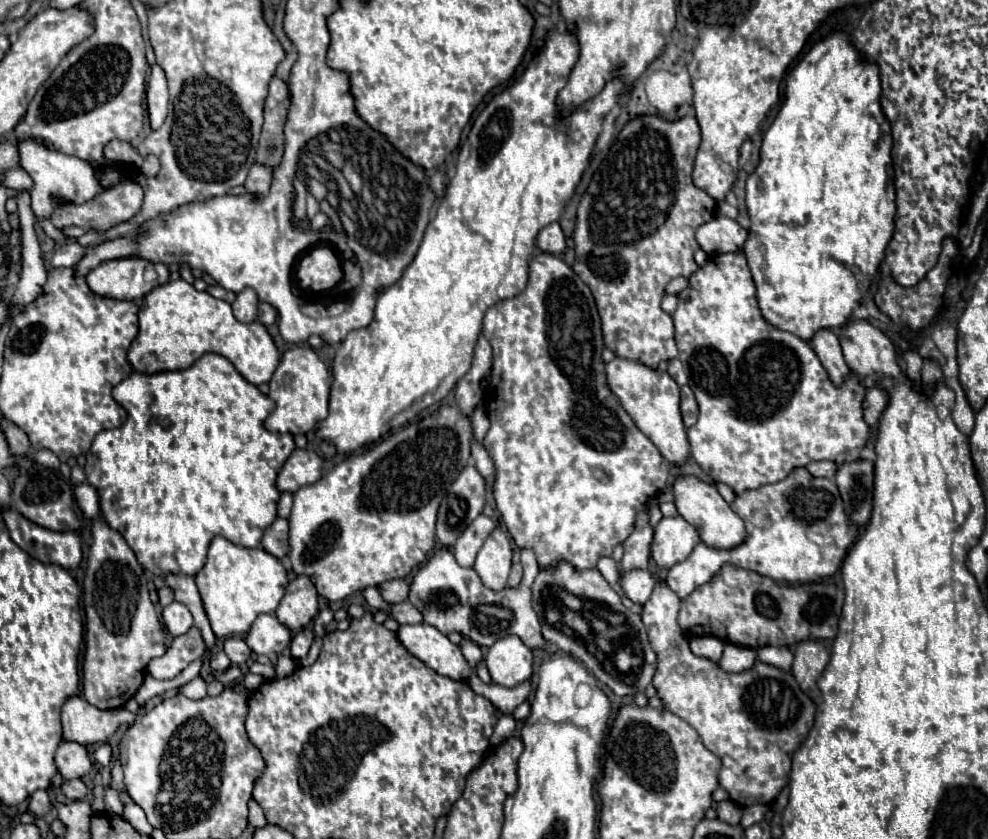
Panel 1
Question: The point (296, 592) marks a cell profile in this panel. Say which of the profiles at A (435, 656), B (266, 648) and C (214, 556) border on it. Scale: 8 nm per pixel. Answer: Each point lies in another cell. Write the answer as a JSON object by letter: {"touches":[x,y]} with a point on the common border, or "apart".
{"A":"apart","B":{"touches":[283,623]},"C":{"touches":[283,595]}}

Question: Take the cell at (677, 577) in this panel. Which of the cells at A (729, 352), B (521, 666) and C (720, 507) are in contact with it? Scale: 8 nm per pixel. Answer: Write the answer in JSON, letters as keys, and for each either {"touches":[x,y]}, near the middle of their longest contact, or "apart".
{"A":{"touches":[771,483]},"B":"apart","C":{"touches":[735,546]}}

